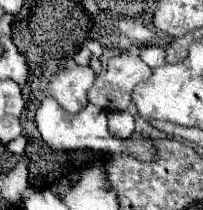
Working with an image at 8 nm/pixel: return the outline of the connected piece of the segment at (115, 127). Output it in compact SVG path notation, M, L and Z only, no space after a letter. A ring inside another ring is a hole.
M128 111L108 113L108 129L112 136L127 138L135 130L134 117Z

